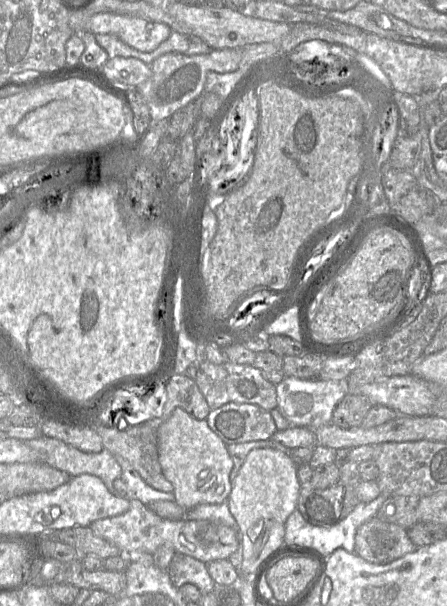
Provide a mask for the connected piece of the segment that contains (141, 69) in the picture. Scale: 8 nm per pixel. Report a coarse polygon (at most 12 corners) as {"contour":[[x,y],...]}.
{"contour":[[110,58],[100,69],[123,88],[136,88],[151,75],[136,58]]}

